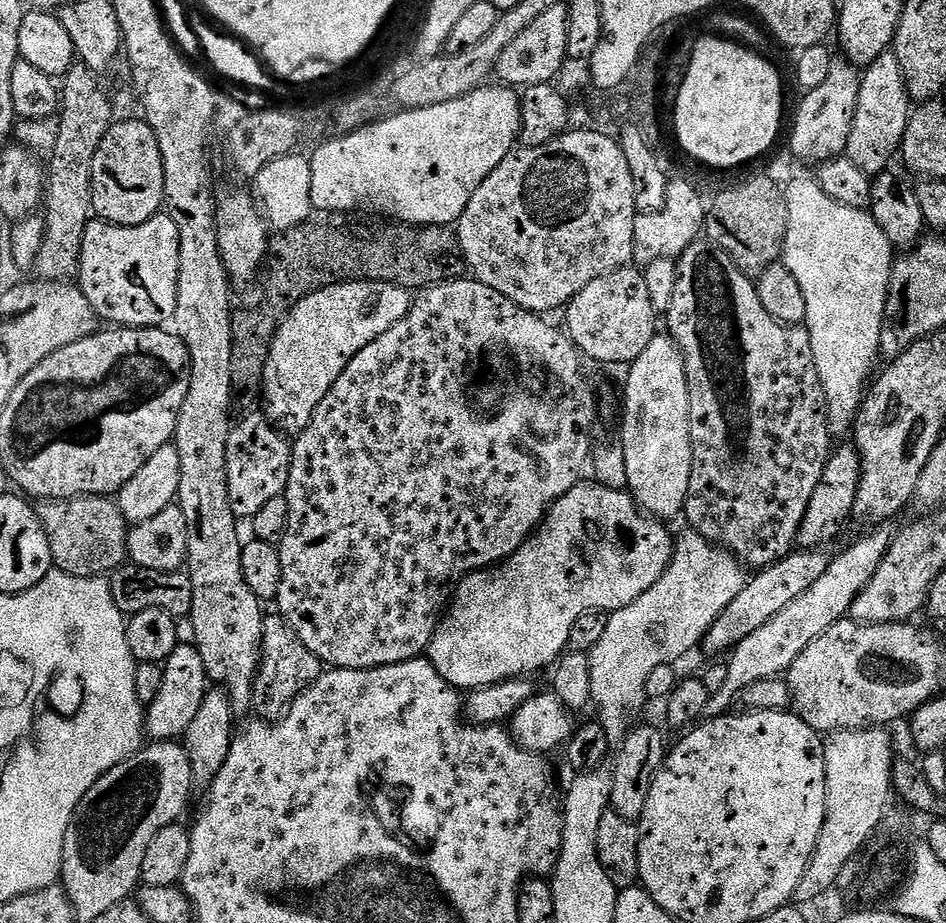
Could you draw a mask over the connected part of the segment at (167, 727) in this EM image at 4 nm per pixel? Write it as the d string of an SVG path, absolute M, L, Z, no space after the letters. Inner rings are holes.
M192 642L177 644L174 654L170 654L162 667L162 690L158 690L158 698L154 698L154 702L146 708L146 736L152 742L176 742L183 737L190 722L194 722L198 710L202 710L210 681L206 662L202 662L202 654Z

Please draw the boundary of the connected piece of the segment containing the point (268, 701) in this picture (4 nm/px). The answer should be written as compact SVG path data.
M279 614L264 617L264 647L260 658L260 670L252 687L252 708L259 719L275 722L288 711L300 695L318 682L322 675L322 665L318 657L298 638L298 634Z

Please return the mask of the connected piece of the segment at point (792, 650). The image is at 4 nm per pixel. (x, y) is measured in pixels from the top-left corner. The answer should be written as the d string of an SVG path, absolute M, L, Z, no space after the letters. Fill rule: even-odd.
M880 526L869 532L872 533L862 537L857 544L850 545L845 552L833 555L829 559L826 574L822 574L822 578L818 578L818 582L814 582L814 586L810 586L806 594L794 598L794 602L790 602L786 610L778 610L778 614L774 614L774 618L770 618L766 626L754 630L750 638L742 638L739 646L732 649L728 677L721 682L720 689L717 692L715 689L708 697L709 717L725 715L731 709L728 707L732 703L735 705L740 695L750 686L754 686L754 682L762 682L775 676L783 677L798 658L798 654L802 654L802 650L806 650L806 646L810 646L814 638L830 630L830 626L834 626L851 613L852 604L858 594L862 594L870 578L874 578L882 558L892 545L894 532L893 529L888 529L888 526Z

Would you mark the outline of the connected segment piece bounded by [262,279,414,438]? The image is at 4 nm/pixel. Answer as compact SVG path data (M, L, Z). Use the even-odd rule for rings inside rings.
M362 279L353 280L351 282L332 282L325 287L309 291L309 293L309 296L302 297L301 300L289 310L288 317L286 317L280 324L280 329L275 329L275 331L272 332L272 345L270 346L270 354L268 355L268 361L266 362L266 370L262 377L262 392L264 388L265 408L263 411L266 413L266 418L272 423L273 428L292 438L299 436L301 432L305 432L310 426L310 422L314 418L314 414L318 410L322 398L326 398L326 394L334 386L334 382L338 382L342 370L346 370L348 363L350 363L350 361L353 360L354 357L366 346L370 346L370 342L374 342L374 338L386 334L386 330L390 330L390 326L402 322L402 318L406 318L406 314L410 310L410 306L414 299L413 293L409 291L409 289L398 286L397 284L387 284L385 280Z

